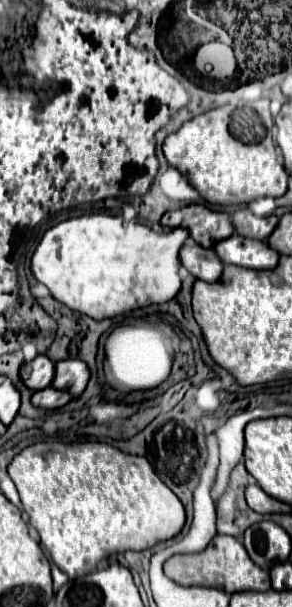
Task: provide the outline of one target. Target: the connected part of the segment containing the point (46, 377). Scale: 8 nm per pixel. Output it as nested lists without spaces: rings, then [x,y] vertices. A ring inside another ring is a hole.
[[[39,354],[35,360],[21,364],[21,380],[33,392],[51,386],[53,376],[55,376],[55,364],[45,354]]]

